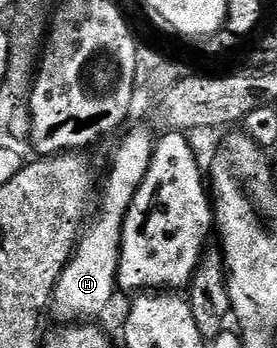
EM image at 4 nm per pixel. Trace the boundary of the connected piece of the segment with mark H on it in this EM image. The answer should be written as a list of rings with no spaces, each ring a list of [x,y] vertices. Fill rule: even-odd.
[[[139,126],[131,130],[123,138],[123,143],[115,150],[111,158],[111,171],[107,174],[107,183],[103,186],[103,203],[99,206],[99,215],[91,227],[86,227],[80,237],[74,254],[67,261],[61,272],[59,282],[55,285],[53,310],[68,323],[75,324],[80,320],[95,320],[98,314],[107,310],[107,305],[117,295],[119,280],[119,245],[123,231],[123,217],[133,204],[133,196],[137,196],[137,188],[145,180],[149,172],[151,157],[155,151],[156,135],[151,135],[145,127]]]

